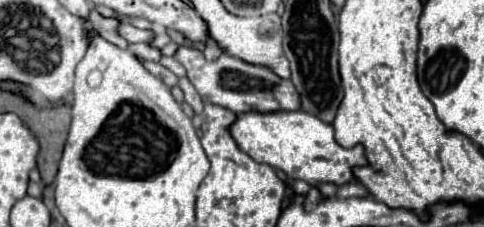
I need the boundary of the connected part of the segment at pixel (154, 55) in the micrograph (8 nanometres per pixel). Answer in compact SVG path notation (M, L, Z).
M132 43L132 45L128 45L128 49L142 61L160 61L162 59L160 49L152 47L148 43Z

